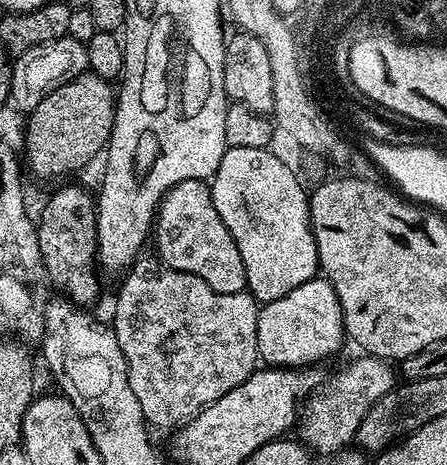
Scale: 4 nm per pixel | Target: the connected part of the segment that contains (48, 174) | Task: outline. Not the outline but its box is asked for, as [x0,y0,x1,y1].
[23,72,115,178]

